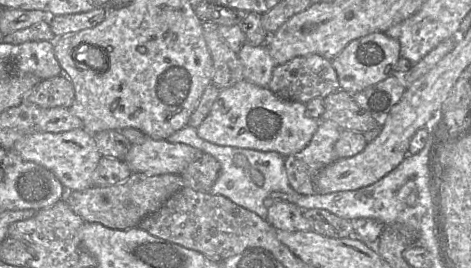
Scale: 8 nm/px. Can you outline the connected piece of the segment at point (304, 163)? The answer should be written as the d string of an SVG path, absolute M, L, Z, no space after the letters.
M321 119L309 144L300 152L285 157L285 170L294 191L302 195L316 193L316 176L337 159L335 144L341 131L336 123Z

